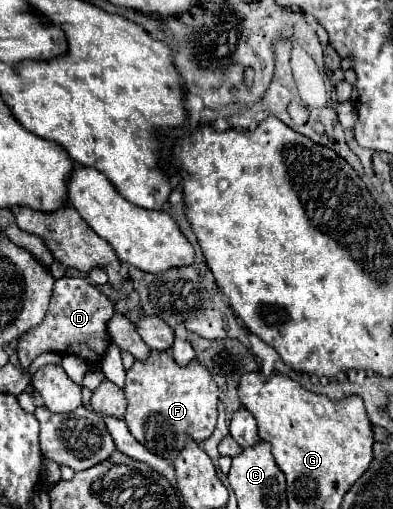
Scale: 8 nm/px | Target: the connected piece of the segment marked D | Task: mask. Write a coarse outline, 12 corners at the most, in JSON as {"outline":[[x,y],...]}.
{"outline":[[82,277],[54,283],[44,321],[18,341],[20,367],[46,351],[100,363],[112,301]]}

